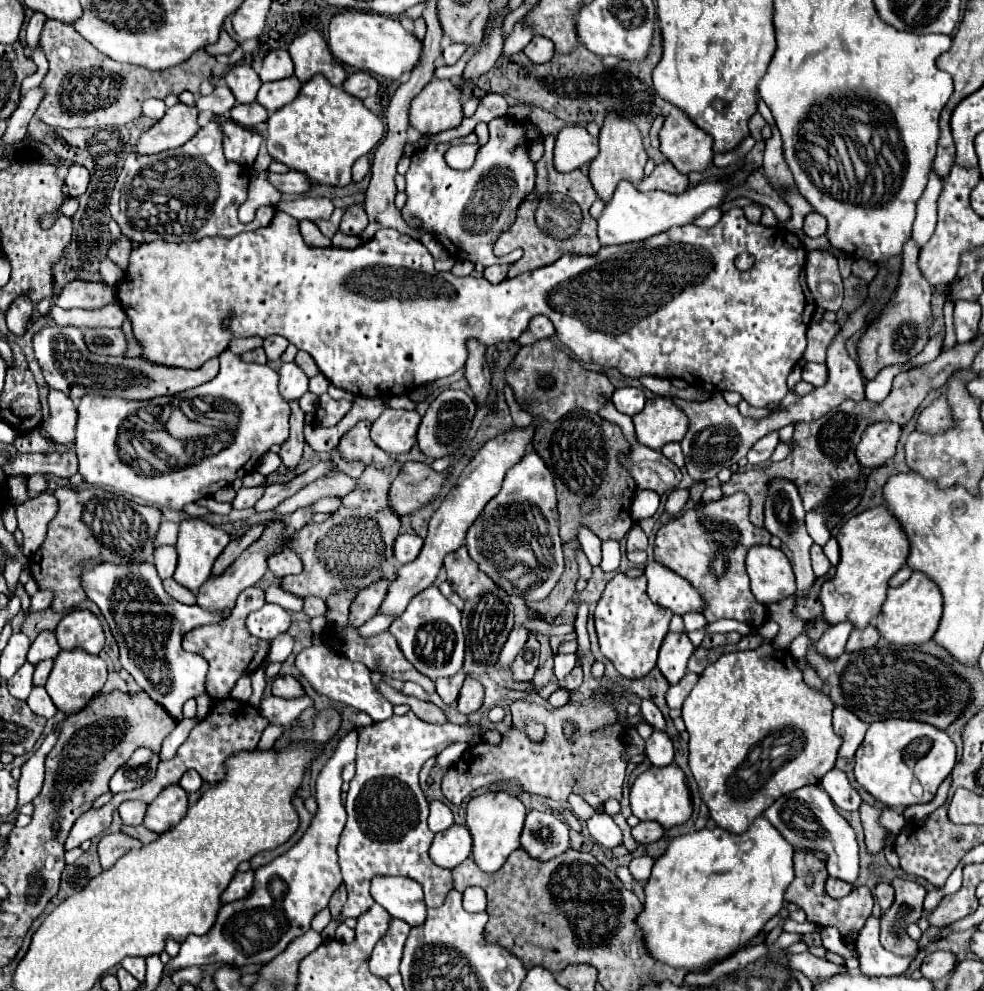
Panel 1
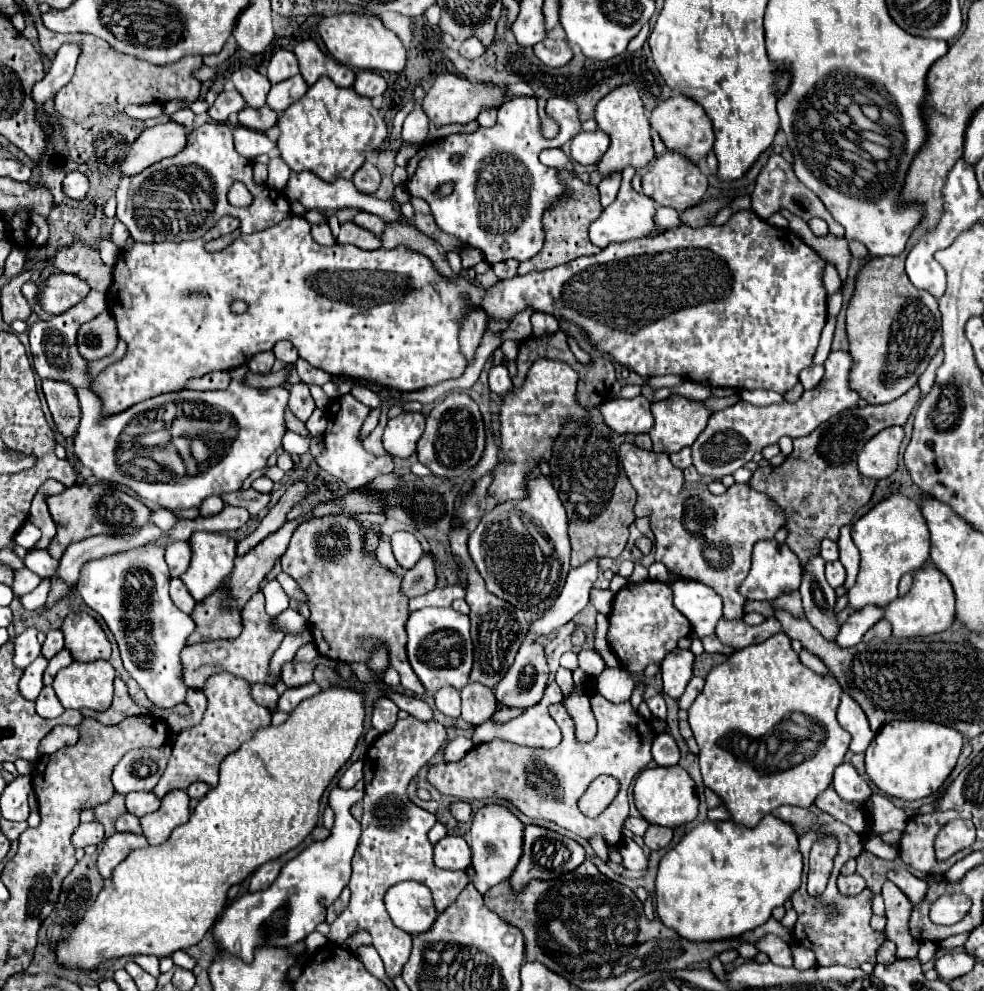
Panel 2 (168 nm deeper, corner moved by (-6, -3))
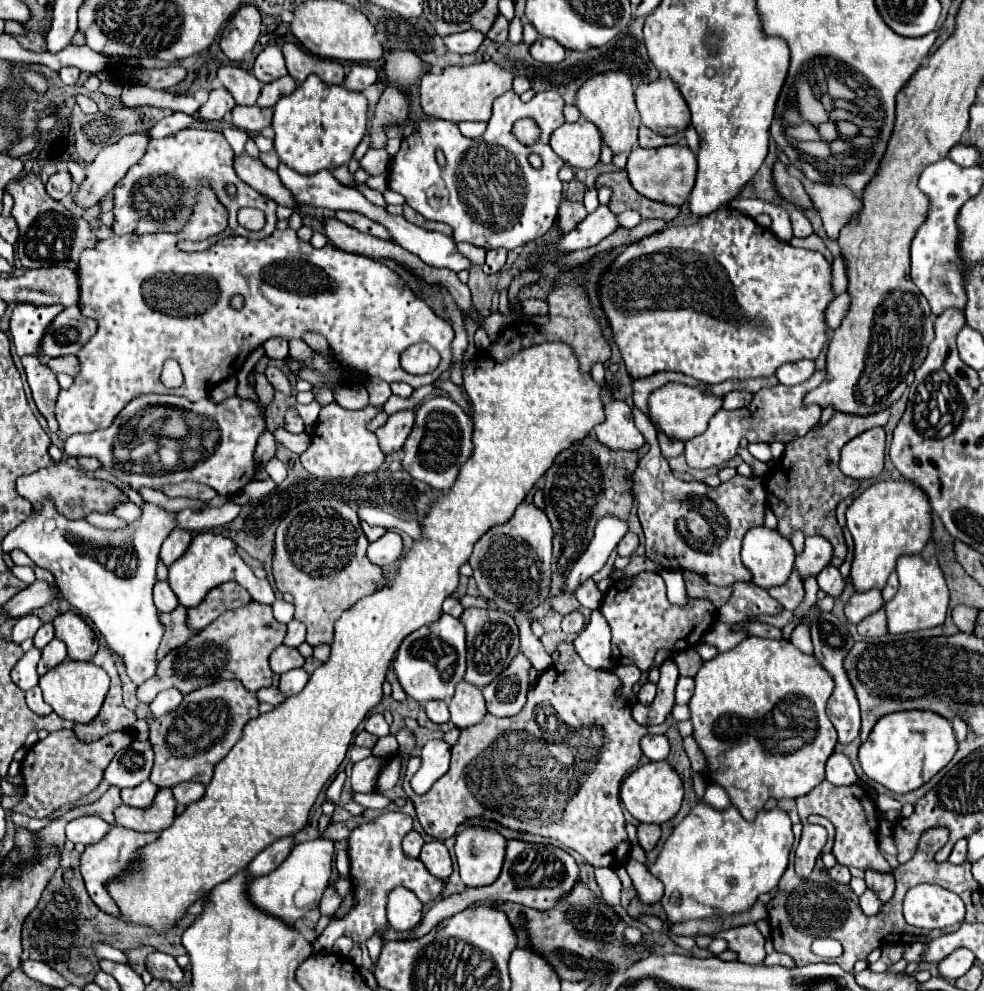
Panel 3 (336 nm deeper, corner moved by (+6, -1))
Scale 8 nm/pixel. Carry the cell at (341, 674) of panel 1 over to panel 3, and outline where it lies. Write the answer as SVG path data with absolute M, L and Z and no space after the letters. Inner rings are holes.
M373 714L373 716L365 722L365 730L381 738L381 736L387 736L387 734L389 734L389 724L385 722L383 714Z

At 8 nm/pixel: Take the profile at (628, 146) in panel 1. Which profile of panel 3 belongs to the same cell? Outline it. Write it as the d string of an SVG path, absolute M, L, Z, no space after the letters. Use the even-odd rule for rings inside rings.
M619 70L595 74L593 78L589 78L585 82L585 86L581 86L581 90L577 90L577 102L575 104L581 110L581 114L601 130L603 140L609 144L609 148L615 154L619 154L619 152L629 154L633 150L641 122L639 122L639 114L635 108L633 84L631 84L629 76L625 76Z

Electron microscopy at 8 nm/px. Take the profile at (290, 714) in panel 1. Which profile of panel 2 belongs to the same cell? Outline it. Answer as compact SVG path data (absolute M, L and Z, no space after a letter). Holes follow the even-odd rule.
M315 682L305 684L305 686L299 686L299 688L289 688L289 690L285 690L285 694L279 698L277 710L289 714L289 712L293 712L293 710L301 704L301 700L311 698L311 696L315 696L315 694L319 694L319 692L321 692L321 688L319 688Z

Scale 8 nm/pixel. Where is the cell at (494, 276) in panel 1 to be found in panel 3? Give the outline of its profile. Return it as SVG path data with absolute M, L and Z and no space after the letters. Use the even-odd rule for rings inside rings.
M489 250L487 252L487 260L485 264L481 266L485 274L497 274L503 264L505 264L505 258L507 258L507 250Z

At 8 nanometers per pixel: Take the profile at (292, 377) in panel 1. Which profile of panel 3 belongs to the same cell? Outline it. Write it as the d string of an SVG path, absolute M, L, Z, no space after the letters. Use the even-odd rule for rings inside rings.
M289 408L285 414L285 430L293 432L293 434L301 434L305 430L305 424L303 424L301 416L295 412L295 408Z

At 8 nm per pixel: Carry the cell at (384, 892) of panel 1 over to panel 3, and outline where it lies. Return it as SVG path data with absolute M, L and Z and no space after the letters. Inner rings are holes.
M399 886L389 894L387 920L395 930L409 932L421 922L421 918L423 918L423 906L411 890Z

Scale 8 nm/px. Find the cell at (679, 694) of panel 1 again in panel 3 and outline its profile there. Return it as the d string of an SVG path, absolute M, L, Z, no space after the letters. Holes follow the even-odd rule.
M681 676L677 682L677 704L687 704L693 696L693 678Z

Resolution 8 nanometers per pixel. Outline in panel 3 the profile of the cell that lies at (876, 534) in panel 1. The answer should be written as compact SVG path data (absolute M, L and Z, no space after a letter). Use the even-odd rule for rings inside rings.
M881 480L869 486L855 502L847 508L847 528L855 542L855 558L851 564L851 580L855 594L845 604L845 616L859 624L869 614L883 606L881 588L885 586L889 574L895 570L895 562L905 554L919 554L931 540L933 520L931 506L925 492L909 480ZM879 588L879 590L871 590ZM867 590L867 592L865 592Z

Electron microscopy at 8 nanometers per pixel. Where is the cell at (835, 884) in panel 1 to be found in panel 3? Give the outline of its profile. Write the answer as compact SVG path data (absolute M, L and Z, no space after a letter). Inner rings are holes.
M835 864L833 868L829 868L829 876L839 882L839 884L849 884L851 880L851 874L849 874L849 868L847 866L841 866L841 864Z

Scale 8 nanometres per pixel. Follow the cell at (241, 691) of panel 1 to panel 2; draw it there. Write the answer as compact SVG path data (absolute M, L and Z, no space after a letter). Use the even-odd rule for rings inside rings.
M251 684L251 696L257 704L263 704L269 710L275 710L277 698L279 698L275 688L269 684Z

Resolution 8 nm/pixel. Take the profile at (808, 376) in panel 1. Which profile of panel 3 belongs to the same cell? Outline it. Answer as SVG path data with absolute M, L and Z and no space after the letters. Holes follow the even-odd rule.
M801 360L801 362L789 362L785 366L779 366L775 376L779 378L781 384L793 386L793 384L799 384L799 382L811 378L813 372L815 372L813 360Z

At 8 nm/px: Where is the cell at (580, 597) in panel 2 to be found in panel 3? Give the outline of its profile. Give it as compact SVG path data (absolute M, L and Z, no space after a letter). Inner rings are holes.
M605 516L605 518L601 518L597 522L593 540L589 542L585 554L575 562L573 570L567 576L565 584L567 584L567 592L569 594L573 594L575 588L583 580L587 580L589 576L597 574L605 566L609 554L617 548L617 544L627 534L627 530L629 530L627 520L621 520L617 516Z

